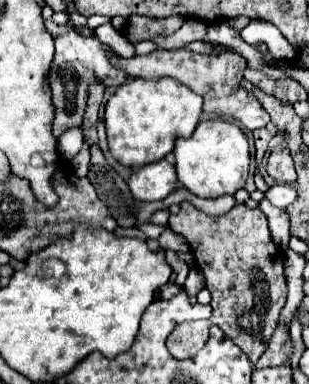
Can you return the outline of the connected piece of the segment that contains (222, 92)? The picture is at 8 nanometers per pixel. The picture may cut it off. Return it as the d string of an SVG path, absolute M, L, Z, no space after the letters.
M188 48L182 50L154 50L146 56L132 56L132 58L120 58L122 68L130 74L130 78L162 78L170 76L186 86L190 86L194 92L198 92L204 98L204 110L224 114L230 118L240 120L248 130L264 128L270 122L268 112L258 104L258 100L248 94L242 86L242 72L246 70L246 60L230 50L218 50L216 54L196 54Z

